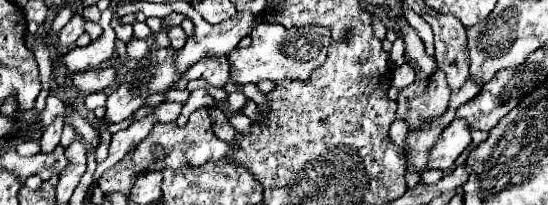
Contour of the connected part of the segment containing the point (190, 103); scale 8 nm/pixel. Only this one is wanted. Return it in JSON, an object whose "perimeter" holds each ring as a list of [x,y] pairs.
{"perimeter":[[[205,89],[193,91],[193,93],[189,95],[189,99],[183,103],[183,109],[181,109],[181,115],[177,117],[177,123],[179,123],[179,125],[185,125],[187,119],[189,119],[189,115],[191,115],[195,109],[199,109],[199,107],[211,107],[211,105],[219,105],[219,103],[215,103],[215,101],[207,95]]]}

